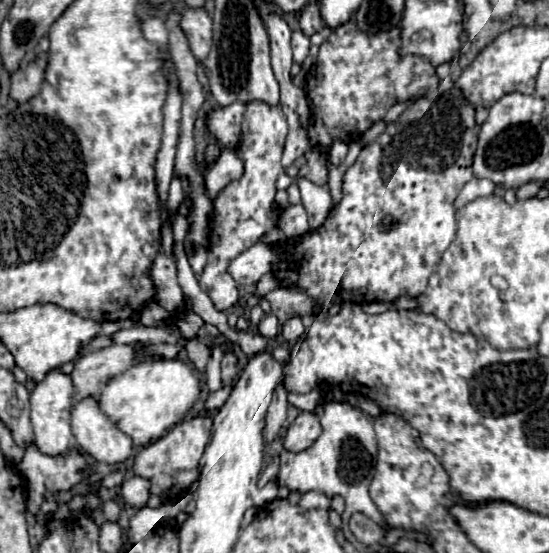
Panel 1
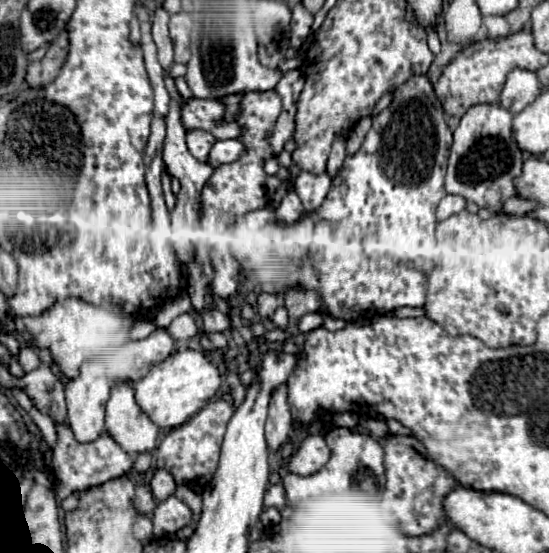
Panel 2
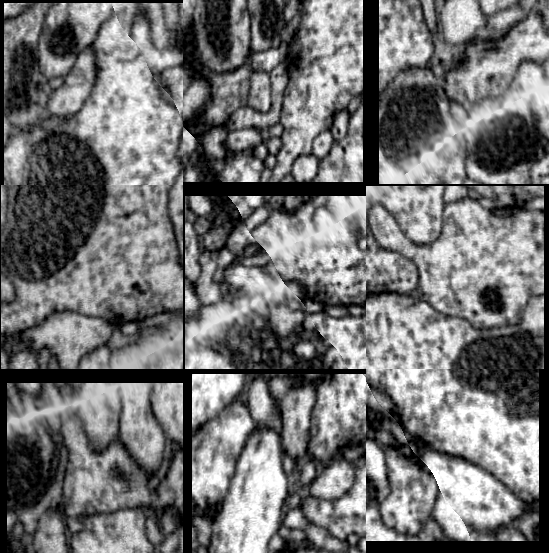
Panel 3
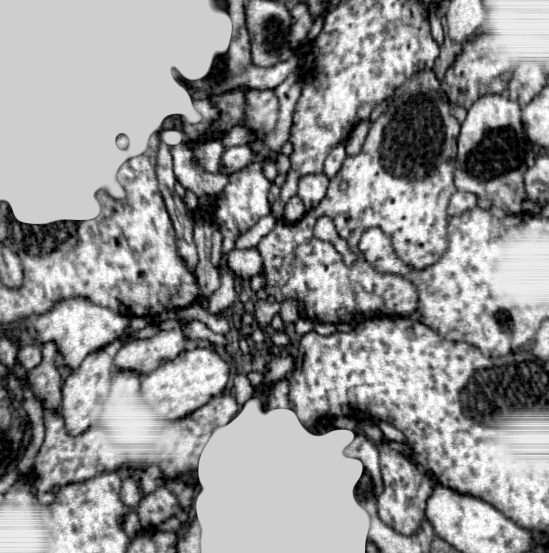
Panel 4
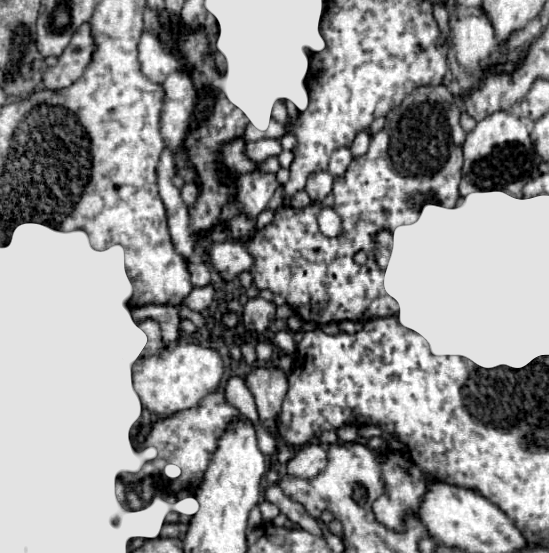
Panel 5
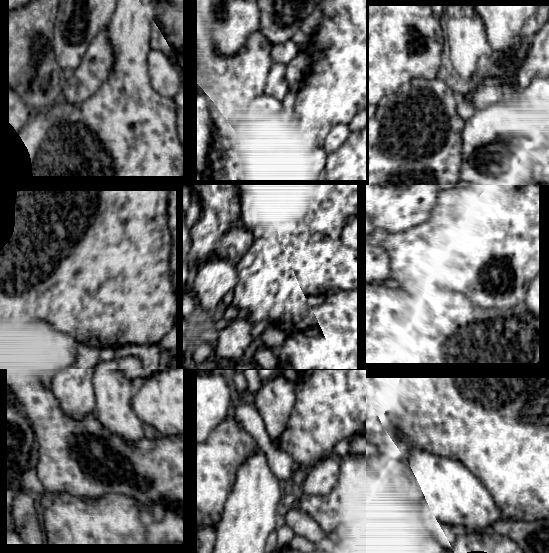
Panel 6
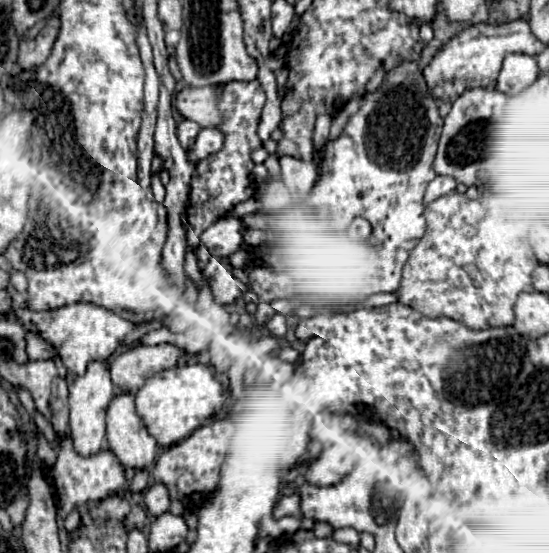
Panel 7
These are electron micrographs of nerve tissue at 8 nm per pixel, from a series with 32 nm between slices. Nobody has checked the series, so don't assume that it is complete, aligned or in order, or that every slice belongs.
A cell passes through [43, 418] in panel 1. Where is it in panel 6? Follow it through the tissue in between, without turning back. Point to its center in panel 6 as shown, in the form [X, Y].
[74, 386]

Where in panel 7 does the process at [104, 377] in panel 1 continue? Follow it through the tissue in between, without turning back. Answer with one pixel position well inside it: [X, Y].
[129, 372]

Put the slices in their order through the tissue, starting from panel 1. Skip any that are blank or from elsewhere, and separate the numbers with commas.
1, 7, 2, 4, 3, 5, 6

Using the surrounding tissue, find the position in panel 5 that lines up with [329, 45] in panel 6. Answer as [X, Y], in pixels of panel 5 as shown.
[322, 71]

